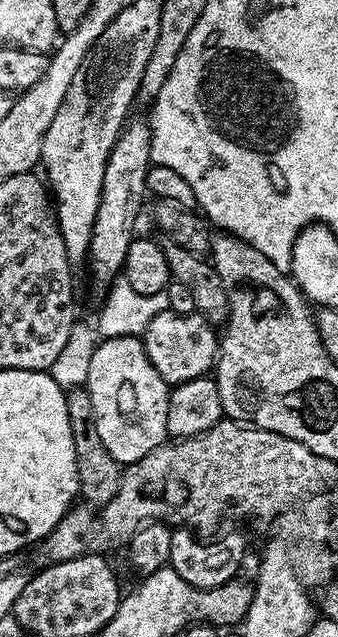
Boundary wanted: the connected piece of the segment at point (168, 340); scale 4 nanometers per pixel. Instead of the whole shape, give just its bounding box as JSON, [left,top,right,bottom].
[142,309,218,387]

